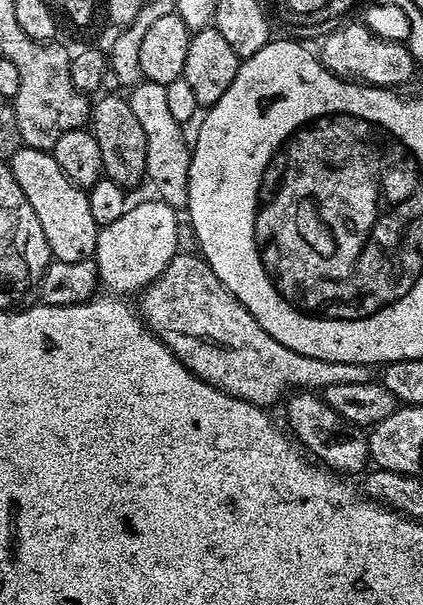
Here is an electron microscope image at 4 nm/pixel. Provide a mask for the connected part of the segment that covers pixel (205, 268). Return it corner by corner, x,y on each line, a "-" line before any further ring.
179,252
164,268
164,272
151,286
141,291
142,306
140,317
146,324
146,329
158,337
182,363
200,380
210,386
223,390
253,406
270,408
273,402
281,403
287,396
299,391
325,391
332,384
364,384
375,381
369,365
360,362
337,362
336,360
320,360
312,356
304,356
295,350
289,350
280,340
276,340
258,323
238,302
238,297
222,283
206,263
206,259
194,252

